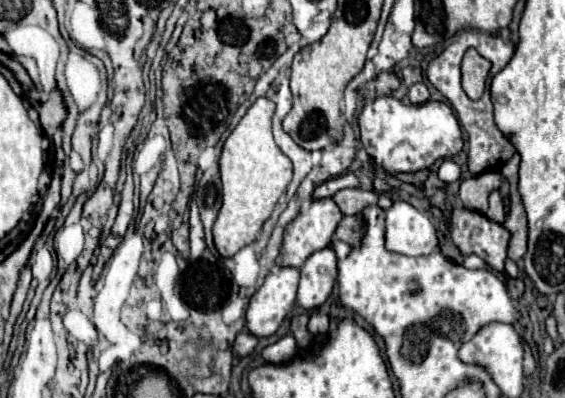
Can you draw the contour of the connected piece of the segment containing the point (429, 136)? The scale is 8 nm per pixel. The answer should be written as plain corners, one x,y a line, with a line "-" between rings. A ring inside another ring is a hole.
385,72
361,90
367,102
359,114
359,132
367,154
389,174
427,170
435,164
435,160
459,154
463,148
461,128
451,108
425,110
403,106
391,96
391,90
395,88
399,88
399,78
393,72
-
445,144
453,144
453,150
437,150

